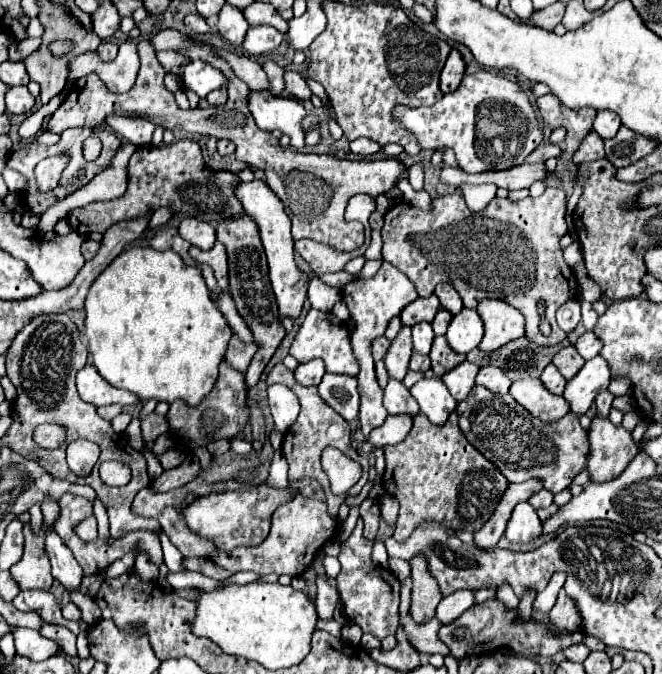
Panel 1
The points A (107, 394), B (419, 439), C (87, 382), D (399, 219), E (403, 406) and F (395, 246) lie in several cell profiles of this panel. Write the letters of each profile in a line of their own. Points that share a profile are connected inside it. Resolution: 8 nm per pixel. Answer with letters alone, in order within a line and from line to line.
A C
B
D F
E

